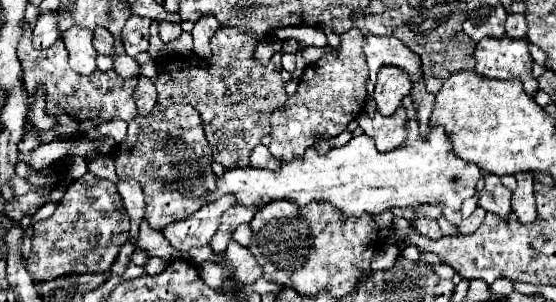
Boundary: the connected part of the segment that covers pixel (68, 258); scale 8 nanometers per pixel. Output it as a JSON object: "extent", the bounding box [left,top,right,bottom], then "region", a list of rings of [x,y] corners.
{"extent":[26,172,130,282],"region":[[[86,172],[72,182],[56,208],[56,212],[42,222],[34,224],[32,252],[28,256],[26,270],[38,282],[54,280],[66,274],[110,274],[110,266],[116,260],[120,246],[128,240],[130,218],[122,206],[122,196],[116,184]]]}

